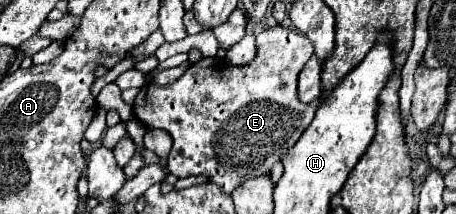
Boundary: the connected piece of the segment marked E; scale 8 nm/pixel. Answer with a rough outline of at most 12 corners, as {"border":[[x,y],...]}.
{"border":[[281,25],[243,67],[203,57],[145,83],[133,115],[169,171],[223,193],[269,173],[313,121],[311,41]]}

